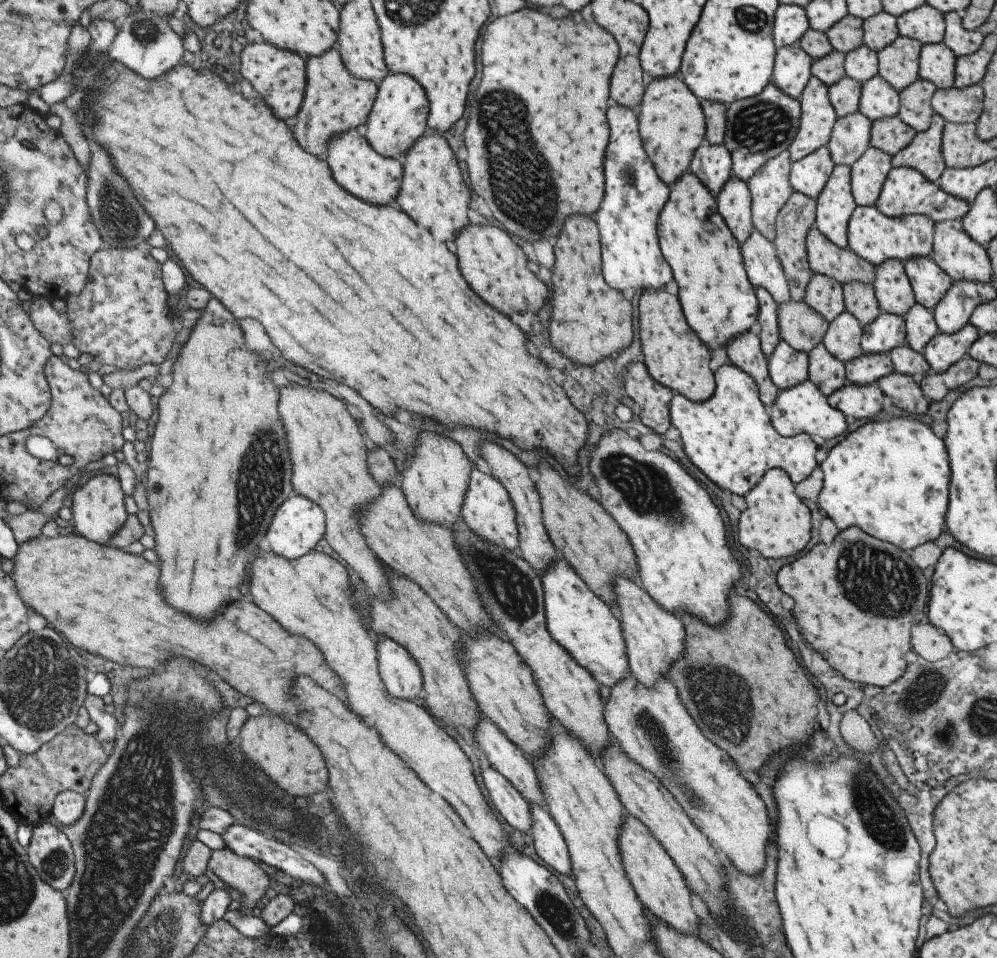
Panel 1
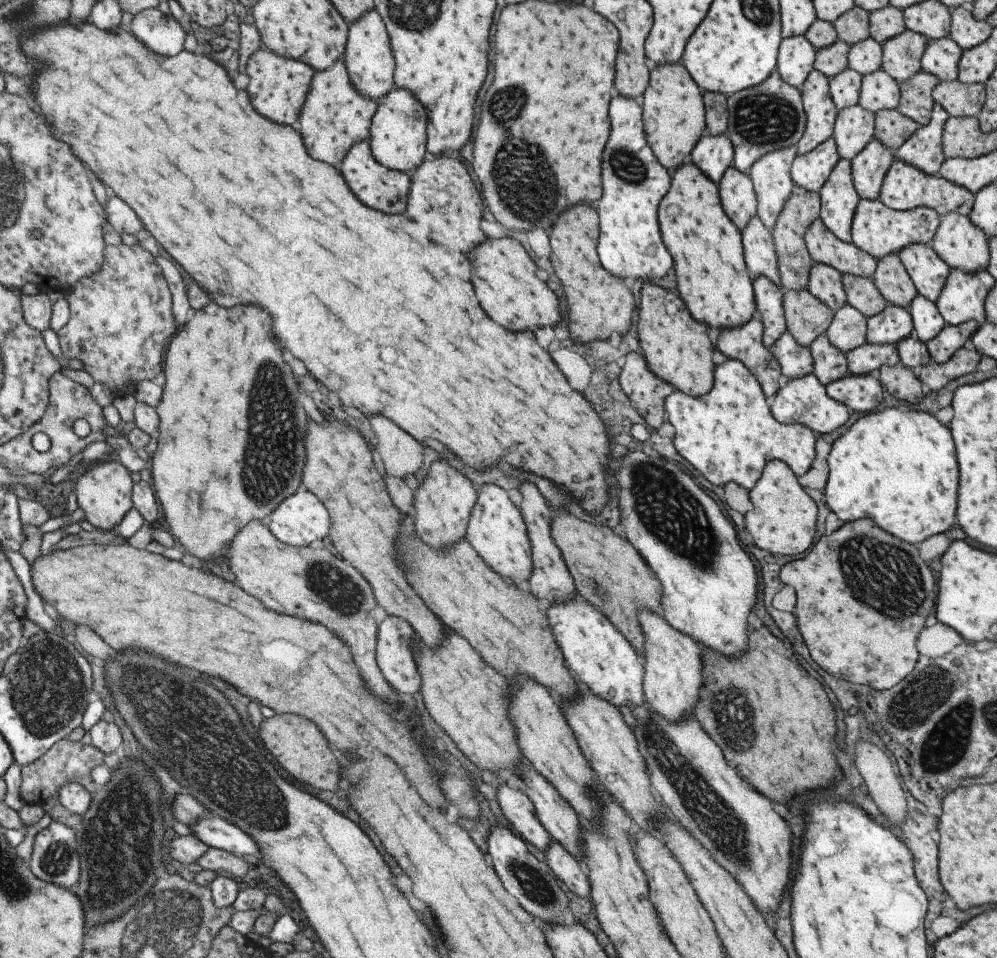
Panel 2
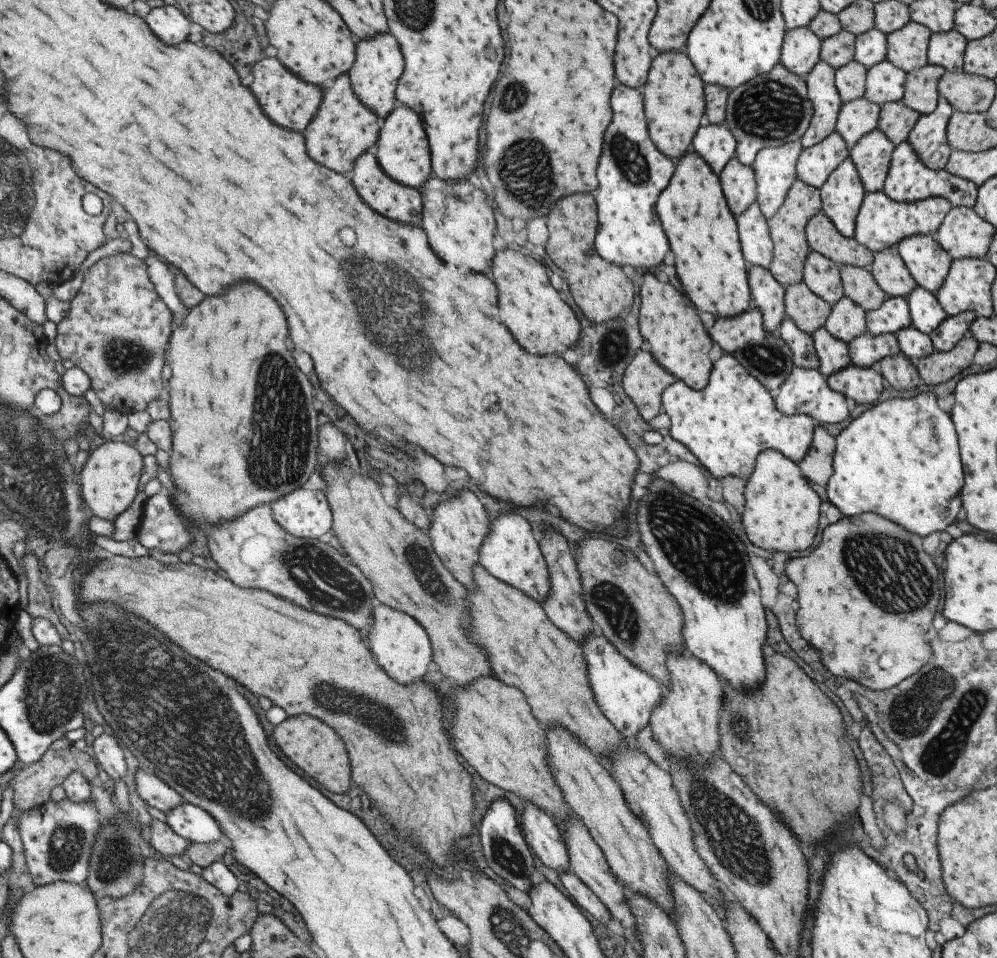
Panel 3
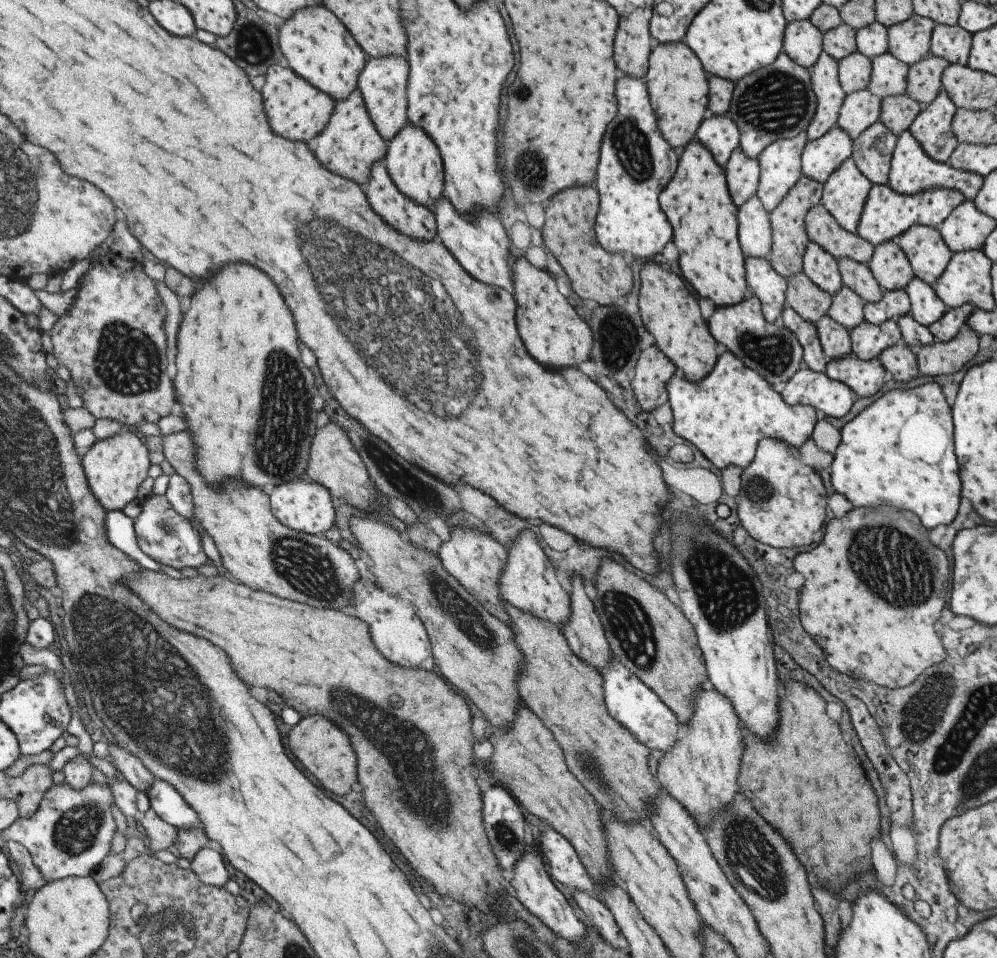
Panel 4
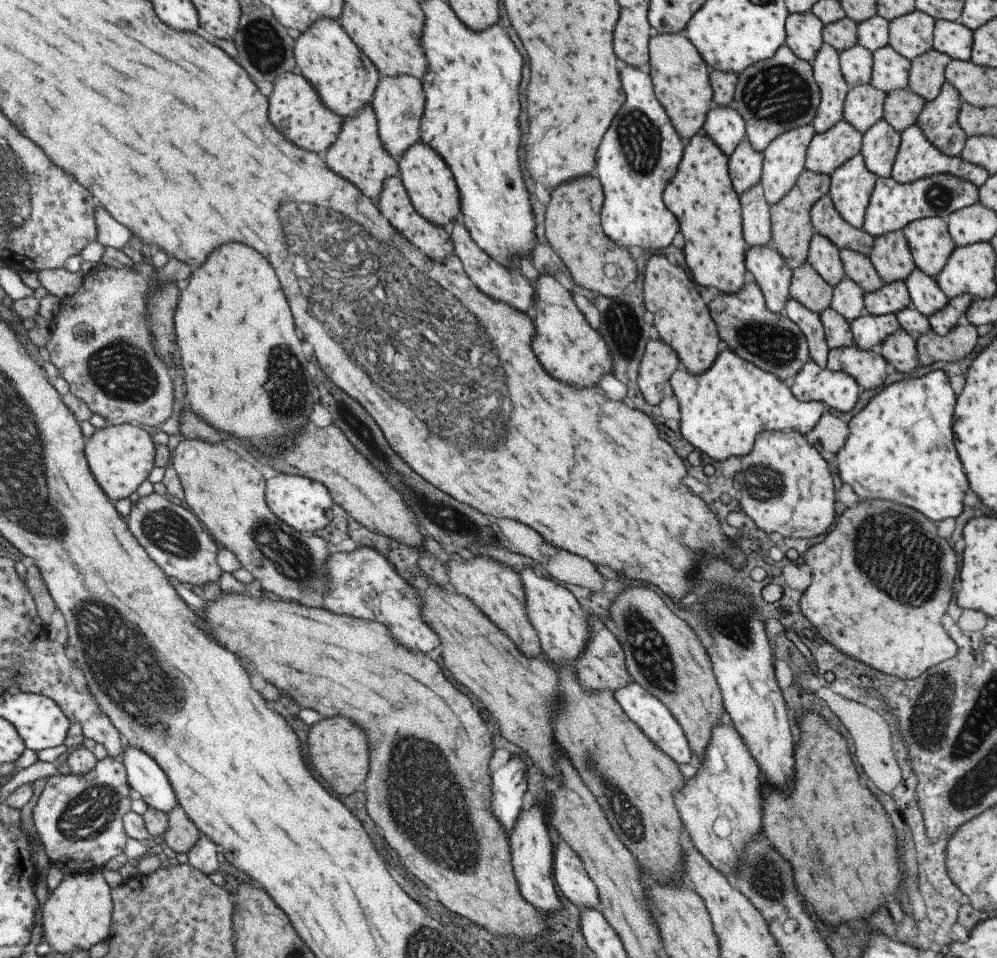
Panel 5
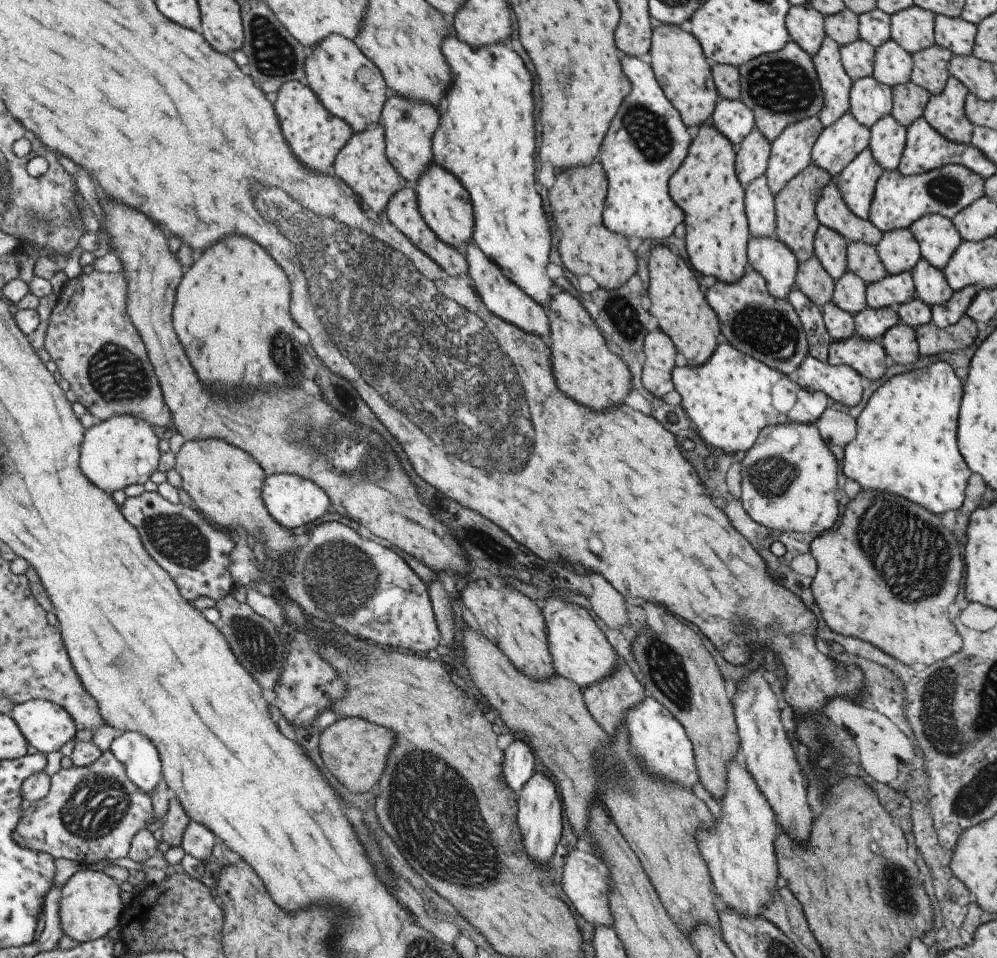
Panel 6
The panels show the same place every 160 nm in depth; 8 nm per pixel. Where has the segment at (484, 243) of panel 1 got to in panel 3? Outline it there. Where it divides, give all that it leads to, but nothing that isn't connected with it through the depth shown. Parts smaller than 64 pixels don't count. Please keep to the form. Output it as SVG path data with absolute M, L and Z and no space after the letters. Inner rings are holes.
M510 245L495 252L491 259L491 270L499 292L497 304L501 320L525 352L537 356L561 354L578 341L579 323L575 313L559 298L557 291L551 288L547 274L537 258Z

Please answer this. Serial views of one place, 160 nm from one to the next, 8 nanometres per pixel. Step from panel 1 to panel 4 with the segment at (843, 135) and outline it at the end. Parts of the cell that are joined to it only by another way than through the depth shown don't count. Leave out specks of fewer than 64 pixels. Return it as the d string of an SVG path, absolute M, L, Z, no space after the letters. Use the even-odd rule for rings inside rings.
M867 89L845 95L838 111L836 126L846 132L851 140L865 128L878 121L880 99Z

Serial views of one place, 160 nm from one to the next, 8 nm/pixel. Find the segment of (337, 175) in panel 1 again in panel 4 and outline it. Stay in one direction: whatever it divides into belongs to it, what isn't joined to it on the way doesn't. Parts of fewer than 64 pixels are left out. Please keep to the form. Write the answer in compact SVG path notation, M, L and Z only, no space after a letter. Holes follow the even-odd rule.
M383 159L371 164L369 180L361 186L370 208L385 222L385 225L389 225L399 235L411 238L411 240L433 241L436 237L433 214L423 204L417 204L399 192L391 182L384 165Z

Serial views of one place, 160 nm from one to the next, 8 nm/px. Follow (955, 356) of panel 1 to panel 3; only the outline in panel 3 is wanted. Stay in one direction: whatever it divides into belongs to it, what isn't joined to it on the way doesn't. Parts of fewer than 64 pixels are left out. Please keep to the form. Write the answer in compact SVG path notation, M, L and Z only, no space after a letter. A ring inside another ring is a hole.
M963 311L958 315L946 317L928 334L935 350L945 352L964 336L968 326L976 316L971 311Z

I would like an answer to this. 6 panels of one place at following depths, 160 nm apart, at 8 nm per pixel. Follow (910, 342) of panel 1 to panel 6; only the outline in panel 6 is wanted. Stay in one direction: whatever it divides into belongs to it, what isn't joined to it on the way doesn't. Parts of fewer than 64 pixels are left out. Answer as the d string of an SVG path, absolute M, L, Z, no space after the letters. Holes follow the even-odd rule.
M919 259L909 271L912 276L915 296L930 307L945 304L952 295L942 271Z

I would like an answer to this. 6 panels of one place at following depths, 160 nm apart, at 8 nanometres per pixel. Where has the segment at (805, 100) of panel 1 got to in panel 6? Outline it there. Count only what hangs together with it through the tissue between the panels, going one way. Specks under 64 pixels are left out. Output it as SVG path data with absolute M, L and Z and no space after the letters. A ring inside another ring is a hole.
M827 35L812 56L812 63L822 92L823 106L817 117L822 127L833 124L848 111L848 94L852 80L840 63L839 45Z

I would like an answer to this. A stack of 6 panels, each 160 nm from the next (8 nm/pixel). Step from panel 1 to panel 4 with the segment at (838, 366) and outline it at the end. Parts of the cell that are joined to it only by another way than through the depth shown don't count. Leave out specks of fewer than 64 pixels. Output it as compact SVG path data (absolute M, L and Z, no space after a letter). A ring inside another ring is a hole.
M825 315L819 318L814 323L814 328L820 348L827 360L839 360L839 358L852 352L850 350L849 331L837 322L833 322L829 316Z

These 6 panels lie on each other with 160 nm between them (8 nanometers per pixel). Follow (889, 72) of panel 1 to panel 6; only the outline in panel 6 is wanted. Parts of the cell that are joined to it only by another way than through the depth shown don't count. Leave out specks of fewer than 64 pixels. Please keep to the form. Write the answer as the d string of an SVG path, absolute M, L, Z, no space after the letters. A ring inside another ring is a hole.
M917 5L890 15L890 39L909 54L934 44L934 15Z

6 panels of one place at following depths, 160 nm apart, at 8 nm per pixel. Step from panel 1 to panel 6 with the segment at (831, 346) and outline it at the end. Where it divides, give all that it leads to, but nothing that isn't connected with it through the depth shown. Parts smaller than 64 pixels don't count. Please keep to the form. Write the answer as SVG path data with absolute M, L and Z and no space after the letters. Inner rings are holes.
M845 271L834 280L830 301L845 312L854 315L866 307L866 285L852 272Z

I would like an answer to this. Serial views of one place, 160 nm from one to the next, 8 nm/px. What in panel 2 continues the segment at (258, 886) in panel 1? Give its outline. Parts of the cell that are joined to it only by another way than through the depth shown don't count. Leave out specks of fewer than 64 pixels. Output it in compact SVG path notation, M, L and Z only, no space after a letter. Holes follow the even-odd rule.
M208 847L205 850L205 854L196 863L202 870L209 870L213 873L222 872L227 876L242 879L252 872L248 863L242 860L241 857L234 856L225 850L214 847Z

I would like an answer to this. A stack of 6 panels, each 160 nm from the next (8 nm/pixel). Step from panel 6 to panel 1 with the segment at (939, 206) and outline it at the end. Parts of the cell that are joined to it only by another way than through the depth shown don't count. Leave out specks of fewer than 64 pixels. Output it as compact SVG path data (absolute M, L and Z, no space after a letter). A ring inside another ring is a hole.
M874 206L856 207L847 222L848 249L865 262L879 266L887 260L905 262L911 258L928 257L932 250L934 223L919 214L901 218L887 218Z

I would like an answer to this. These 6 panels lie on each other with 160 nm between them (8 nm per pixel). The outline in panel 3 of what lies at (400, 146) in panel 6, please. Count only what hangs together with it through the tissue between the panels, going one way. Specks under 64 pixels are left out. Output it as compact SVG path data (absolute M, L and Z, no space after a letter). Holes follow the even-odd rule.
M390 33L355 41L355 58L347 72L355 96L380 120L383 120L395 107L395 89L403 72L404 60L397 41Z

